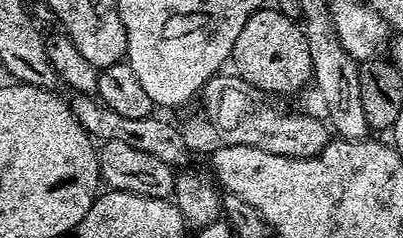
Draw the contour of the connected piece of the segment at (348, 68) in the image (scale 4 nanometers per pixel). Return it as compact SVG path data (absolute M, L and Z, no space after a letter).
M306 19L301 22L301 27L307 40L308 52L311 54L313 82L326 101L327 120L332 131L344 141L366 139L370 129L363 109L361 85L354 72L356 61L342 46L333 23L329 26L309 26L309 20Z

